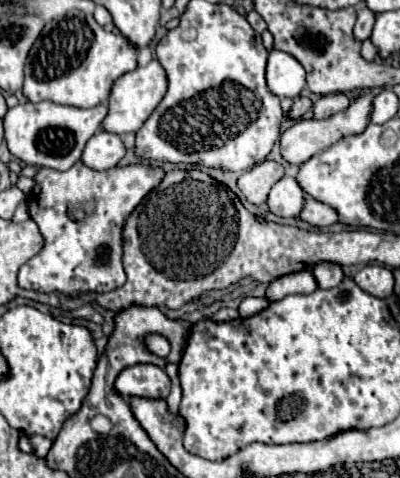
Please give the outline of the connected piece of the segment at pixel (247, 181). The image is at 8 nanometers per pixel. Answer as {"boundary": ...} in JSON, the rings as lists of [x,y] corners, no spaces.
{"boundary":[[[264,161],[254,165],[252,169],[248,169],[240,179],[238,179],[238,187],[242,189],[242,193],[246,195],[246,199],[254,205],[262,205],[268,199],[268,193],[272,189],[272,185],[282,179],[284,175],[284,167],[276,161]]]}

